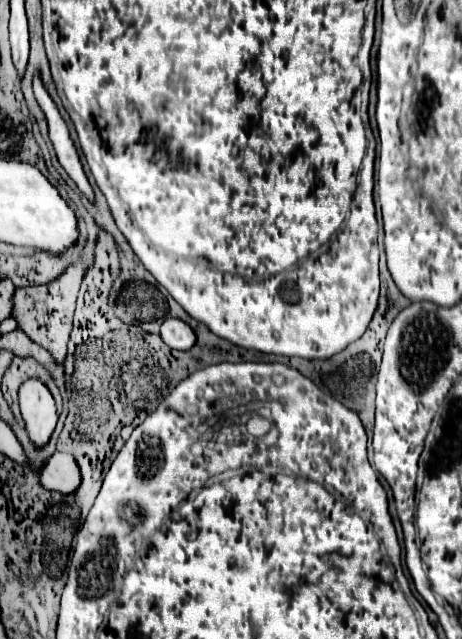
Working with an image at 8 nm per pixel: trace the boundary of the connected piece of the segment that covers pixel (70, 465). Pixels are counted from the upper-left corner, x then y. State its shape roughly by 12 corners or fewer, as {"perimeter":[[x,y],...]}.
{"perimeter":[[56,451],[42,469],[42,485],[62,495],[82,483],[70,453]]}

